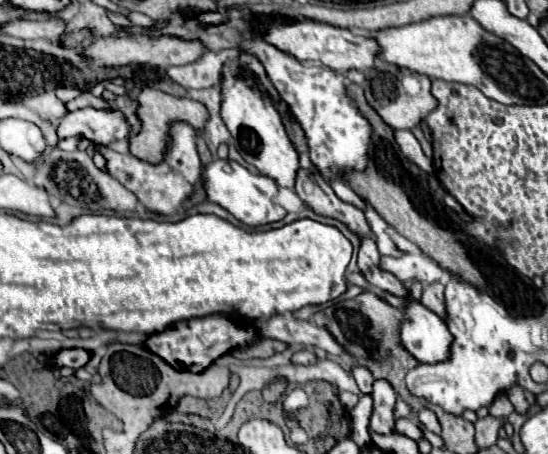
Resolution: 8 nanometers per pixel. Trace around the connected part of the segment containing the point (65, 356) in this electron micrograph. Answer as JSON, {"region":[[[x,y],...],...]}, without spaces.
{"region":[[[61,349],[55,357],[53,357],[53,365],[55,367],[71,367],[71,369],[79,369],[89,361],[89,353],[83,349]]]}

